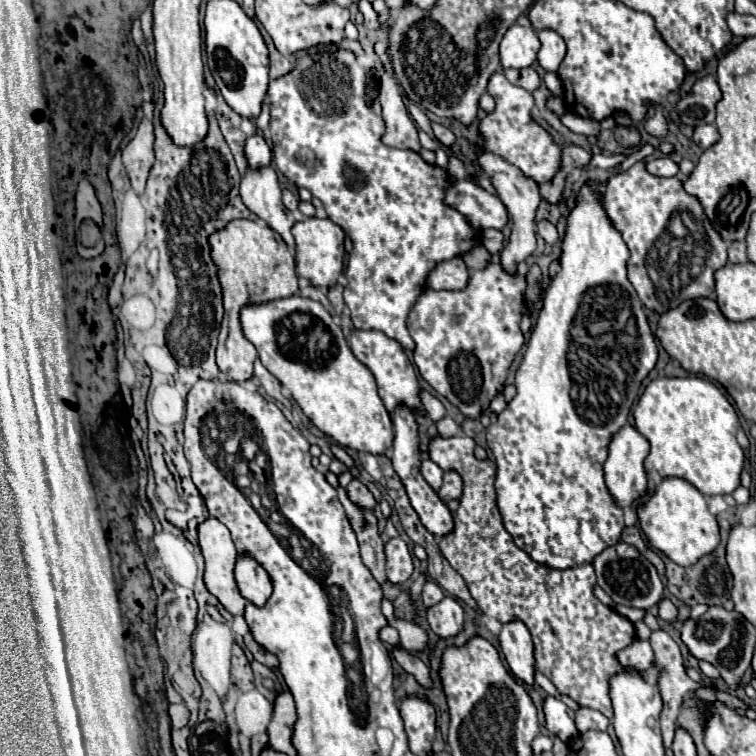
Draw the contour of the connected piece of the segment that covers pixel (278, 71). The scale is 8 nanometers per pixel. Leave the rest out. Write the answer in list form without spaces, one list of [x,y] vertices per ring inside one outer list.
[[[254,18],[254,22],[258,26],[266,46],[269,52],[269,77],[270,78],[280,78],[280,76],[284,76],[284,74],[288,74],[290,70],[292,70],[292,60],[290,58],[286,58],[286,56],[282,56],[278,50],[276,50],[276,46],[274,46],[274,42],[272,42],[272,38],[268,36],[268,32],[264,30],[262,24]]]

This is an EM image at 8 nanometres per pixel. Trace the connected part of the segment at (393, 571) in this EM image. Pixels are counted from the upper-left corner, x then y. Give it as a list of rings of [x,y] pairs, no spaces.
[[[400,536],[388,540],[386,546],[384,546],[384,552],[386,552],[388,580],[394,582],[394,584],[406,582],[412,574],[412,554],[406,548],[404,540]]]

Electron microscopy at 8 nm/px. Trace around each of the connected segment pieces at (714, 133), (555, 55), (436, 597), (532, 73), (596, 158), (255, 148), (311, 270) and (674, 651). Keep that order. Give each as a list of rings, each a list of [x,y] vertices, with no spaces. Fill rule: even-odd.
[[[702,124],[702,126],[696,126],[694,128],[694,136],[692,140],[700,146],[700,148],[710,148],[714,142],[718,142],[718,130],[714,124]]]
[[[544,28],[544,30],[538,30],[538,38],[542,42],[542,48],[538,52],[538,62],[544,70],[550,70],[550,72],[556,72],[560,62],[564,60],[566,56],[566,44],[564,44],[564,38],[550,30],[550,28]]]
[[[428,580],[428,582],[424,584],[424,590],[422,590],[422,602],[424,602],[424,606],[426,606],[426,608],[428,608],[428,606],[434,606],[434,604],[438,604],[442,598],[444,598],[444,592],[442,592],[432,580]]]
[[[522,68],[522,70],[504,70],[504,76],[512,82],[512,84],[516,84],[516,86],[520,86],[520,88],[526,88],[528,92],[534,92],[538,86],[540,86],[540,74],[534,70],[534,68]]]
[[[603,153],[594,155],[588,164],[587,168],[614,168],[623,162],[627,156],[624,154],[617,154],[617,155],[605,155]]]
[[[256,142],[256,144],[246,144],[246,156],[248,156],[248,164],[252,168],[262,168],[268,166],[272,160],[272,152],[268,148],[266,142]]]
[[[304,218],[292,228],[296,240],[296,272],[302,278],[308,278],[314,286],[330,288],[336,284],[344,268],[344,230],[334,224],[330,218]]]
[[[664,630],[652,632],[650,644],[652,644],[654,656],[656,656],[654,668],[658,672],[658,688],[660,688],[662,700],[664,700],[664,710],[660,714],[662,738],[664,738],[664,746],[670,748],[672,740],[674,740],[676,718],[678,718],[684,694],[688,694],[690,690],[696,690],[704,684],[696,684],[686,676],[684,658],[680,654],[680,648]]]

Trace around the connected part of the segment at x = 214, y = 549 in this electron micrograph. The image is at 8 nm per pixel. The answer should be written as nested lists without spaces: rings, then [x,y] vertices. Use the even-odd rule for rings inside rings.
[[[208,518],[204,524],[200,524],[198,528],[198,536],[200,536],[200,548],[202,548],[202,554],[204,554],[204,560],[206,560],[206,572],[204,572],[204,582],[206,582],[206,588],[210,590],[210,594],[214,594],[220,604],[230,612],[230,614],[244,614],[244,608],[246,608],[246,598],[242,598],[238,586],[236,586],[236,580],[234,580],[234,564],[236,564],[236,548],[234,548],[234,542],[230,538],[230,532],[228,528],[218,522],[216,518]]]

